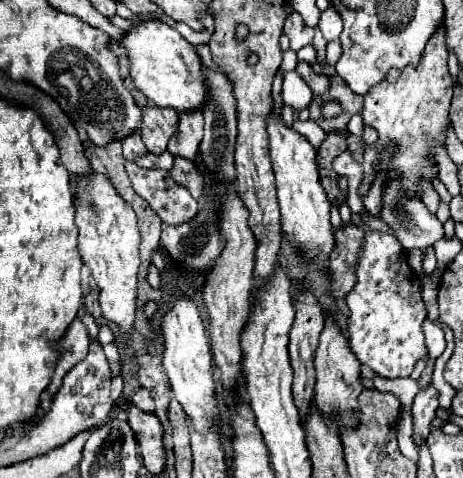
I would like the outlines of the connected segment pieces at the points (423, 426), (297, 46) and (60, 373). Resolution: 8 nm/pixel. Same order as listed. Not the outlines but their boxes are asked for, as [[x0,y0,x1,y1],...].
[[413,386,437,446],[283,12,313,50],[43,318,89,402]]

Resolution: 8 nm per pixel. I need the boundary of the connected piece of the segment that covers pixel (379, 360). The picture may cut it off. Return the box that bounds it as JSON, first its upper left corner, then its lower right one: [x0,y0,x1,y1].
[347,232,427,378]

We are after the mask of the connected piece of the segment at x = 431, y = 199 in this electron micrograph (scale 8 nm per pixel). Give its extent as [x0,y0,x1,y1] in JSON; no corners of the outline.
[419,180,439,214]

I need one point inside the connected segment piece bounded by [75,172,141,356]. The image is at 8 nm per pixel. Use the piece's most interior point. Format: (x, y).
(109, 238)

